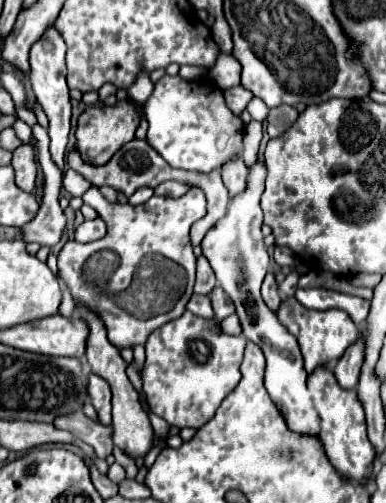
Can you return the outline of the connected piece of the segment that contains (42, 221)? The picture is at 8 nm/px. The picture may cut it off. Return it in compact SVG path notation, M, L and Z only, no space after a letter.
M37 124L33 128L33 136L39 140L37 142L37 160L45 174L45 190L43 190L43 200L41 200L37 216L31 222L21 226L21 236L25 242L37 242L41 246L53 248L59 242L61 232L67 224L67 218L65 218L63 210L59 208L63 172L59 172L59 168L55 168L55 164L51 160L47 130Z

